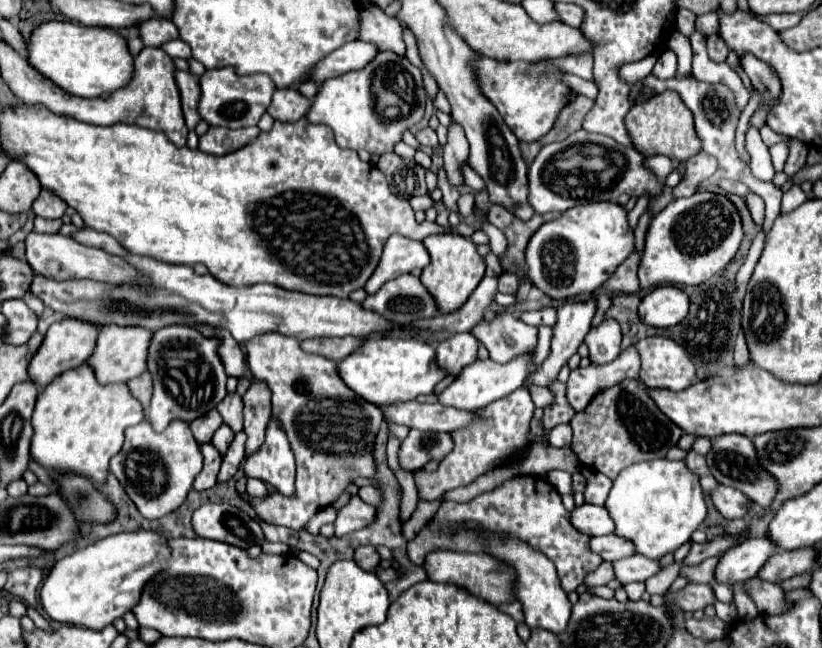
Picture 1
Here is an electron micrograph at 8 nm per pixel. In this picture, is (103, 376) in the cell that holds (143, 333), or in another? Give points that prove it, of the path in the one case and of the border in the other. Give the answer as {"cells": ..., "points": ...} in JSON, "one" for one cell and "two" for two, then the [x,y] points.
{"cells":"one","points":[[124,355],[109,364]]}

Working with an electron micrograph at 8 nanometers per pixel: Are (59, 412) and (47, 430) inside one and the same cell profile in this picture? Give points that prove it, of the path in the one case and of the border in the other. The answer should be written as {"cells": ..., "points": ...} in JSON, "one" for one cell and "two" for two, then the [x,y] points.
{"cells":"one","points":[[56,422]]}

